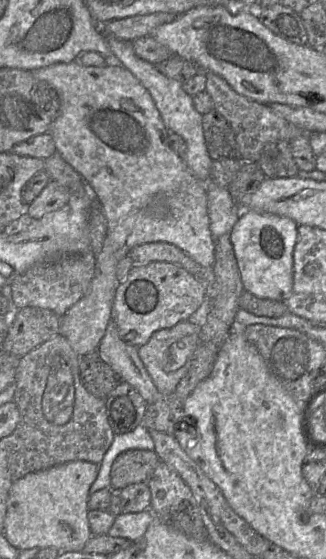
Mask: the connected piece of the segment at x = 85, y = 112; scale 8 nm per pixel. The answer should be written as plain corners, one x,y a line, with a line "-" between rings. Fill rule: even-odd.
77,61
70,63
57,63
38,70
33,71
35,76
42,81
50,84
58,93
60,99
60,110
52,122
49,131
53,137
57,153
70,164
83,178
85,182
90,184
97,194
98,200
101,203
103,213
107,220
107,235
103,247
99,254
95,257
95,272
91,284
85,295
70,307
66,313
60,318
59,333
63,335
69,342
72,349
78,356
95,351
103,338
106,327
112,319
112,306
116,288
119,281
116,276
118,262
127,256
128,252
141,244
150,242
166,242
175,245
195,262
203,267
210,268
214,264
215,259
215,239
213,238
209,225
209,216
207,211
207,181
199,180
189,171
184,155
179,155
175,152
168,142
168,130
161,118
154,100
148,90
142,83
125,67
120,64
114,65
107,63
105,66
83,66

